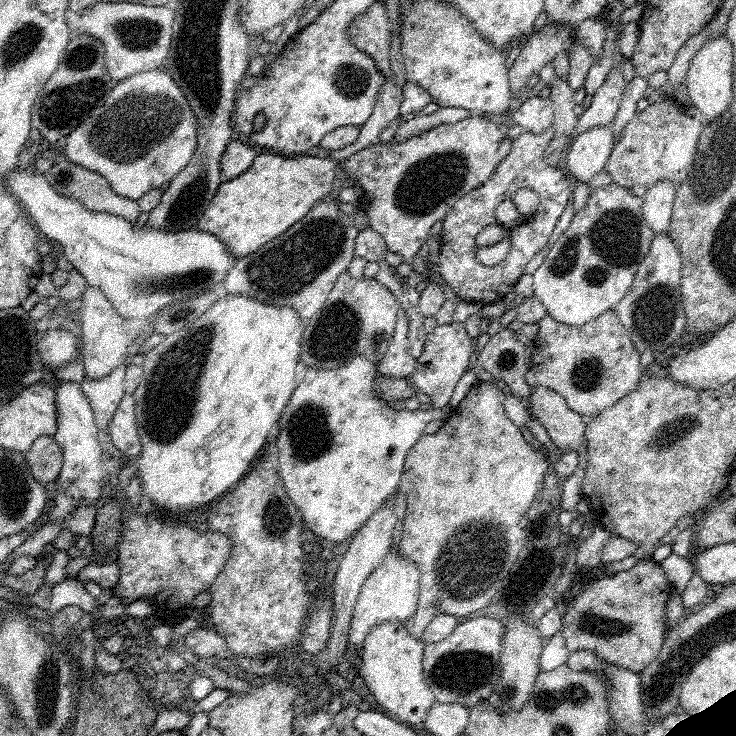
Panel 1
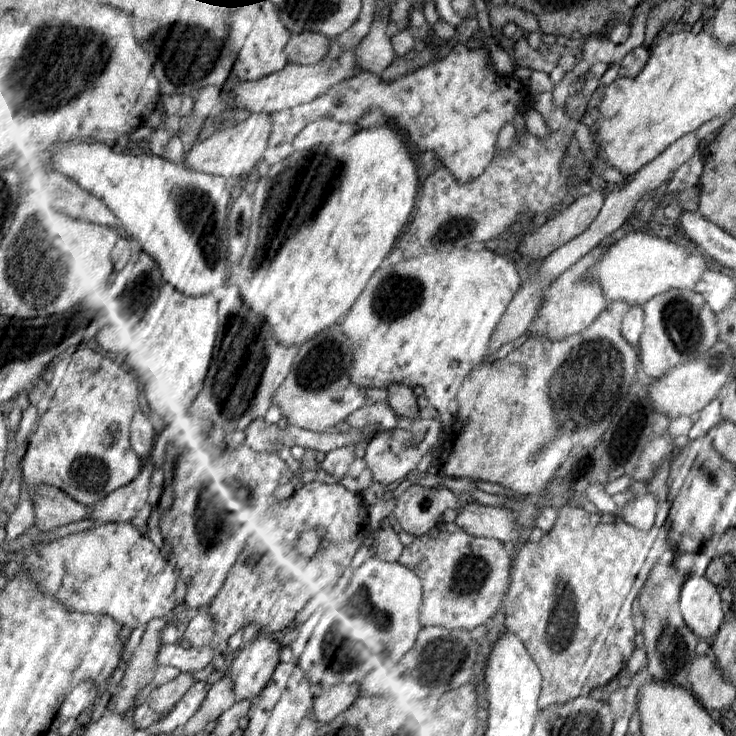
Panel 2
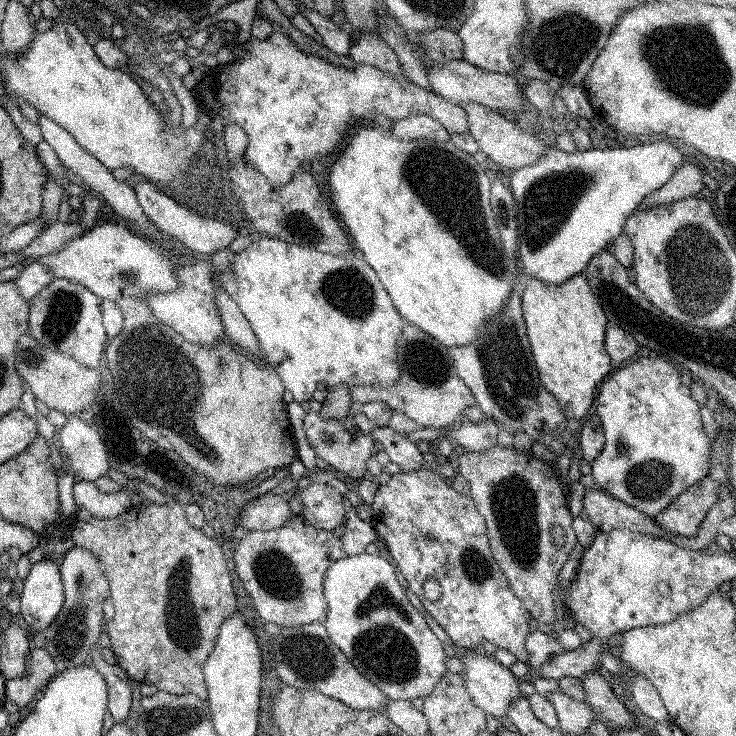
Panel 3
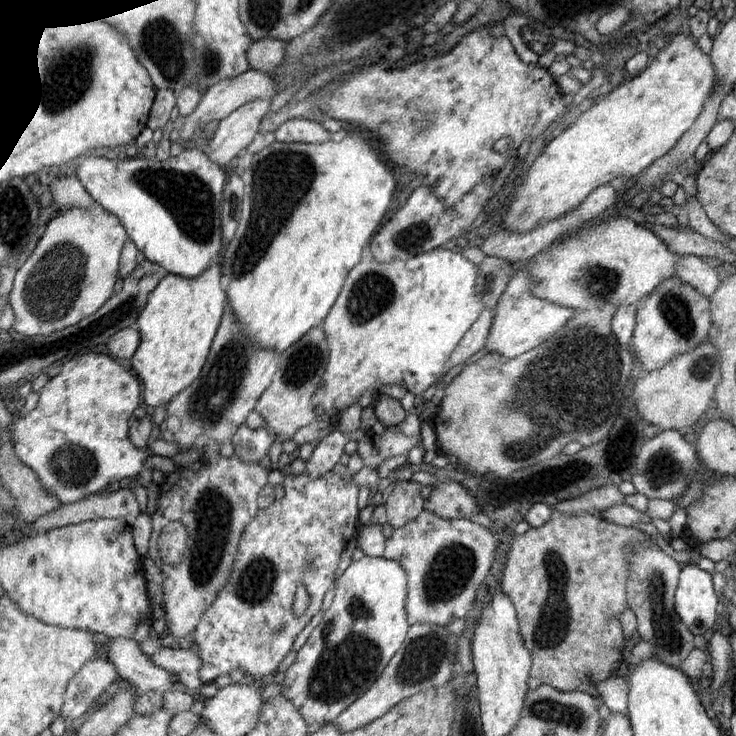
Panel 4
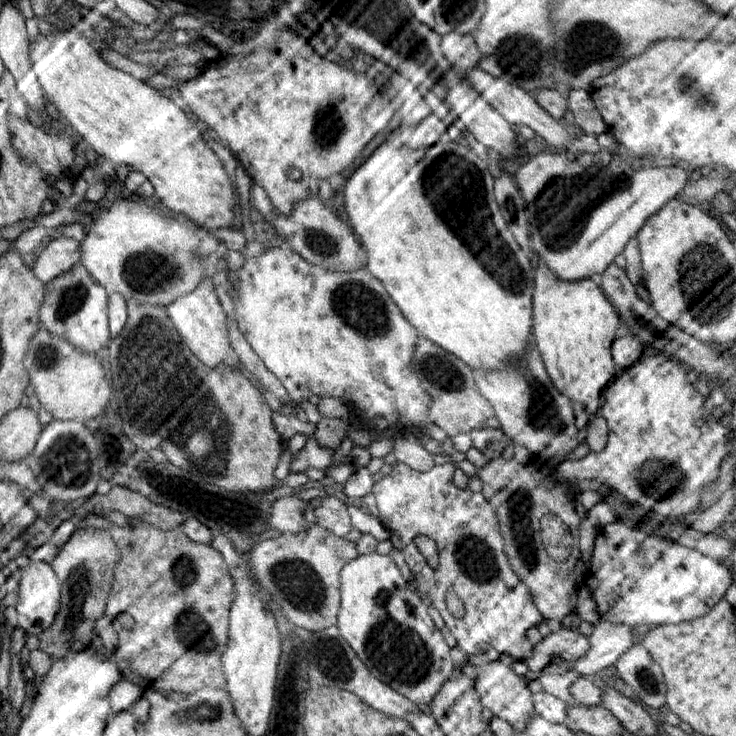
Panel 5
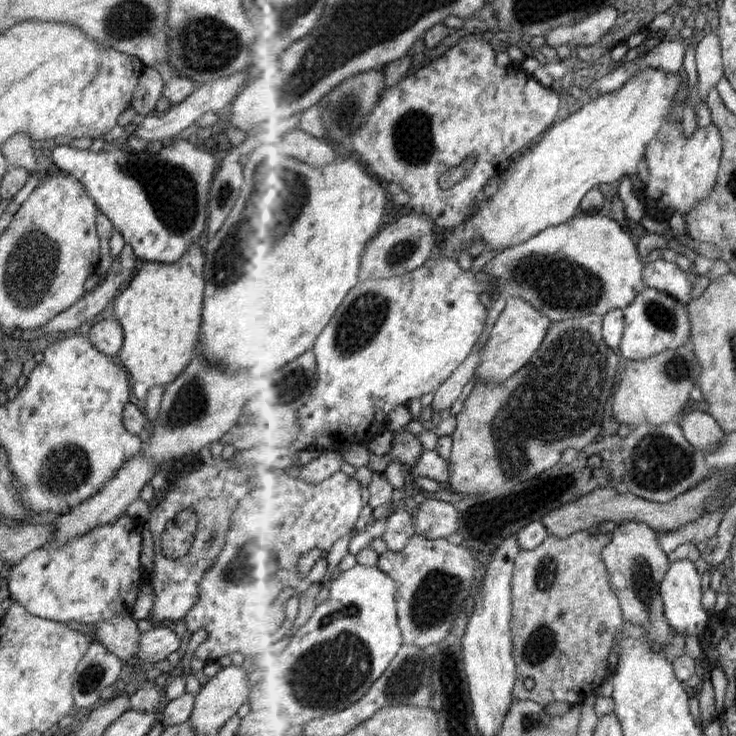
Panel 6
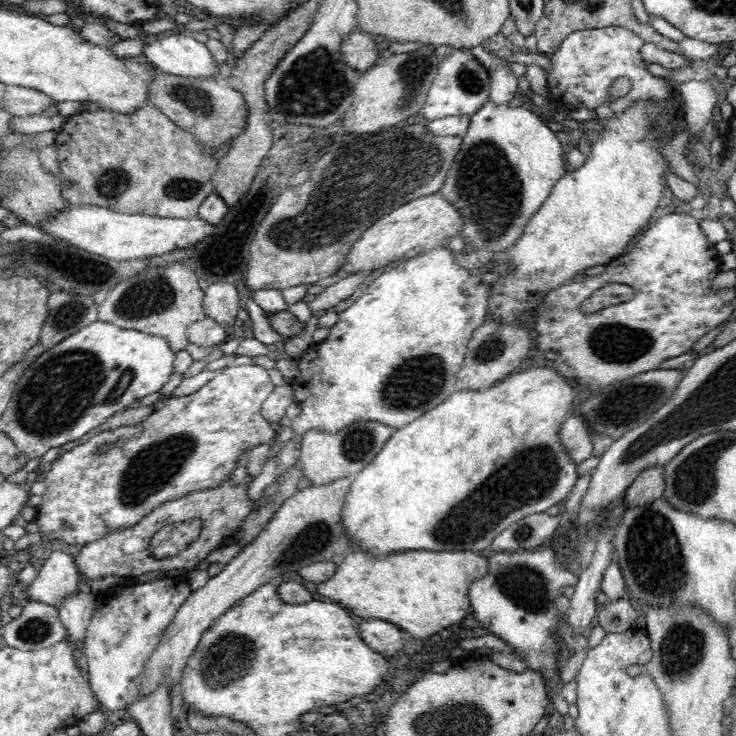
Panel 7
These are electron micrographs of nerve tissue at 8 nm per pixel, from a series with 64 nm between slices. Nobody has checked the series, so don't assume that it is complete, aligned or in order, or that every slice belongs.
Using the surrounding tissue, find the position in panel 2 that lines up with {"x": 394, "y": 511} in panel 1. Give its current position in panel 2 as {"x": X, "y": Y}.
{"x": 512, "y": 336}

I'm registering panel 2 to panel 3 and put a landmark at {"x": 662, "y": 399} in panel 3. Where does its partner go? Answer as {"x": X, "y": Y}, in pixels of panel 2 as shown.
{"x": 68, "y": 392}

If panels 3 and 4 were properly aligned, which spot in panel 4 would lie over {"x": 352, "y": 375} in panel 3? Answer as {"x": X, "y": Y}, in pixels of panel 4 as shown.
{"x": 373, "y": 372}

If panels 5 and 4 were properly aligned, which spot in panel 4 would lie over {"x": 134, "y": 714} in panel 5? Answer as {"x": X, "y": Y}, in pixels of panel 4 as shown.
{"x": 602, "y": 711}

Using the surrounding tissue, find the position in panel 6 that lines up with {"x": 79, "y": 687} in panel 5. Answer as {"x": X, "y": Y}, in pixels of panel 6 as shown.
{"x": 648, "y": 693}

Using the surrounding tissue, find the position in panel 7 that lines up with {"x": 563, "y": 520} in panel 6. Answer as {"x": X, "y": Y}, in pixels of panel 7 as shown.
{"x": 232, "y": 177}

